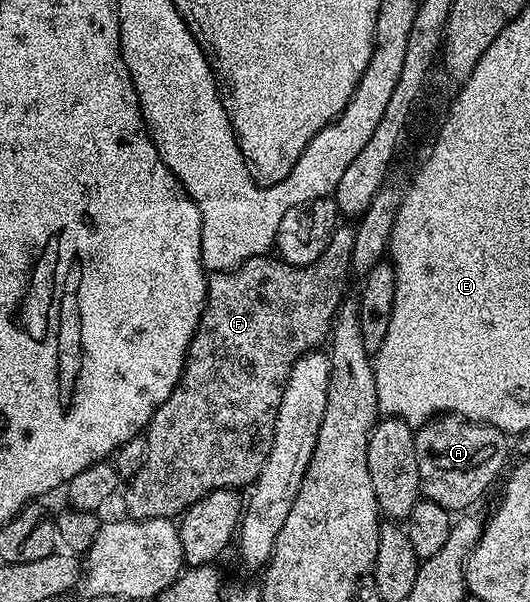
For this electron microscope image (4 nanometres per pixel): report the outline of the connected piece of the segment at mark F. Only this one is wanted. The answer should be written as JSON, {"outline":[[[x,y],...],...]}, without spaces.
{"outline":[[[350,224],[339,225],[330,238],[327,247],[324,248],[320,256],[307,266],[294,267],[281,260],[270,259],[270,256],[259,256],[249,258],[248,261],[242,262],[233,270],[219,270],[211,273],[206,279],[206,303],[204,304],[204,312],[200,316],[200,324],[196,328],[196,332],[190,341],[190,347],[186,353],[186,367],[182,369],[180,380],[176,384],[176,388],[172,392],[172,396],[168,396],[168,400],[164,400],[164,404],[160,404],[160,408],[156,408],[156,412],[152,416],[150,425],[144,431],[144,437],[148,444],[148,452],[144,456],[144,465],[141,466],[140,472],[136,472],[133,478],[129,479],[126,490],[126,510],[125,513],[131,518],[169,518],[177,519],[192,504],[196,504],[196,500],[200,500],[204,496],[208,496],[208,492],[213,490],[232,490],[235,488],[249,487],[260,476],[260,472],[264,468],[264,464],[268,460],[268,452],[272,448],[272,440],[274,439],[274,429],[276,428],[276,416],[280,408],[280,400],[282,399],[282,390],[286,386],[286,381],[290,375],[290,369],[296,364],[296,360],[301,354],[309,354],[317,351],[318,346],[327,341],[330,336],[330,327],[334,325],[334,313],[338,307],[342,305],[346,294],[346,281],[352,278],[350,265],[352,264],[352,244],[354,243],[354,226]]]}

